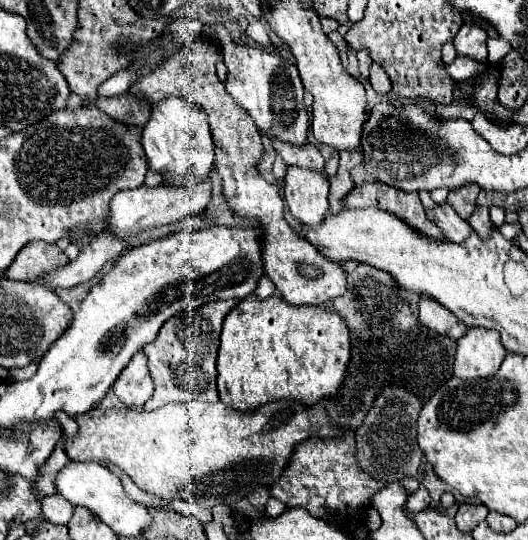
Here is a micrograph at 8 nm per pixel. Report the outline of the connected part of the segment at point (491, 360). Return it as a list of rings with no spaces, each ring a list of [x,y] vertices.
[[[469,328],[457,342],[455,376],[485,378],[499,370],[507,350],[501,344],[499,332],[491,328]]]

